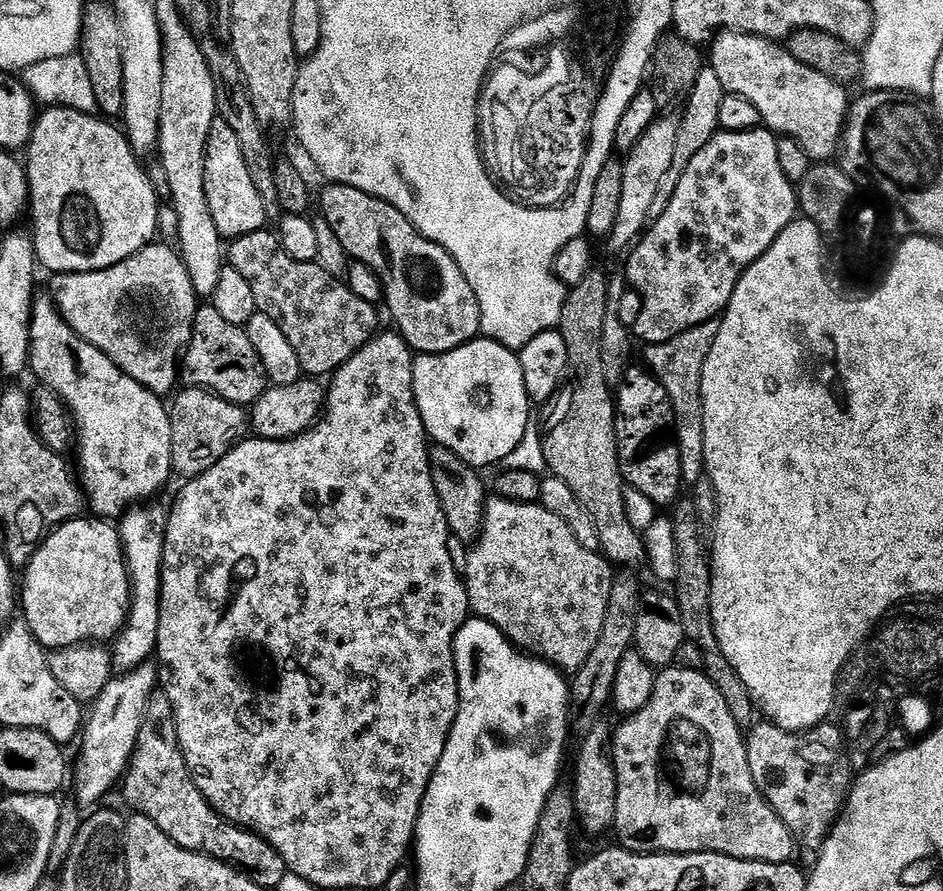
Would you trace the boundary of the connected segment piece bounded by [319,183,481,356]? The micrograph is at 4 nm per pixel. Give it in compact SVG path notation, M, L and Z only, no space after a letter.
M329 183L327 187L328 189L320 196L319 215L326 222L330 222L330 230L334 230L334 234L338 234L338 242L342 242L342 246L348 252L349 257L353 254L358 254L358 262L366 265L380 279L386 293L386 305L388 304L393 318L396 319L397 325L395 324L395 327L398 329L400 335L403 336L405 342L408 343L413 353L437 356L443 352L454 350L463 344L469 344L481 335L478 298L474 294L470 282L466 282L466 278L462 274L458 262L445 248L440 244L434 243L433 240L427 240L395 208L393 212L384 212L384 220L382 220L382 216L376 218L376 226L384 228L382 238L386 240L392 256L376 256L376 252L372 252L368 248L372 248L370 240L376 240L376 248L378 248L378 234L380 232L378 232L378 228L376 228L376 232L374 232L374 228L368 230L368 224L364 224L364 218L362 218L362 222L358 222L362 214L358 214L356 208L362 208L362 198L358 198L356 188L349 184L333 183Z

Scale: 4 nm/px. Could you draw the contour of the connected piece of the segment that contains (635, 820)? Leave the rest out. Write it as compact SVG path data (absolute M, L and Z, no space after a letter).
M669 666L656 677L654 694L650 702L634 713L633 716L621 719L614 732L612 742L612 757L616 763L616 777L618 778L618 798L616 799L616 822L614 825L619 847L628 849L629 852L641 854L687 854L689 852L716 852L720 856L729 856L735 860L761 860L767 864L787 864L793 859L792 855L798 852L796 837L778 818L778 814L772 809L768 800L758 790L754 778L750 774L750 762L748 761L748 746L745 733L738 726L734 714L726 706L726 698L710 682L703 671L695 672L689 668Z

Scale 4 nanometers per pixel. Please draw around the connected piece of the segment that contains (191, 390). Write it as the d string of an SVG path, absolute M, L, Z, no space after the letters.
M191 386L185 392L175 393L176 401L170 404L172 417L172 470L177 477L195 478L206 474L250 432L250 416L241 405L223 400L206 388Z

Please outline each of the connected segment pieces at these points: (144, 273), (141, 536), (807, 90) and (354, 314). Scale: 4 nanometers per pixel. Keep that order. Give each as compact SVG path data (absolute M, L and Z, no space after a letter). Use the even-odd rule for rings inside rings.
M160 243L147 244L130 258L97 272L65 272L57 275L52 288L56 291L59 315L87 344L102 350L102 354L106 354L106 358L114 361L123 372L130 374L130 378L164 398L168 391L171 393L177 387L178 372L172 369L172 363L175 360L177 363L178 357L192 341L198 297L179 251L173 245L171 248L168 244Z
M137 506L123 517L119 525L120 541L124 543L124 561L128 563L128 581L132 583L132 606L128 622L111 645L112 667L117 673L135 671L153 659L158 642L160 621L160 591L168 512L152 506ZM124 524L124 525L123 525ZM116 644L116 645L115 645Z
M721 30L711 41L711 48L710 67L714 74L718 74L725 93L740 96L756 106L763 120L763 127L780 136L793 136L795 140L800 141L809 161L828 162L835 157L832 155L836 152L836 143L841 143L850 111L849 89L845 85L826 78L826 74L818 74L818 70L810 70L810 66L802 66L802 62L791 56L787 47L768 39L767 36Z
M261 230L235 237L226 248L227 263L238 270L246 282L250 282L257 312L278 322L282 334L286 334L290 346L294 346L294 352L298 354L301 373L312 378L331 377L336 369L354 358L354 354L361 352L372 337L377 335L381 327L380 316L376 313L377 305L358 298L358 294L354 294L343 279L332 277L317 262L298 262L292 258L281 244L279 235L275 231L268 231Z

